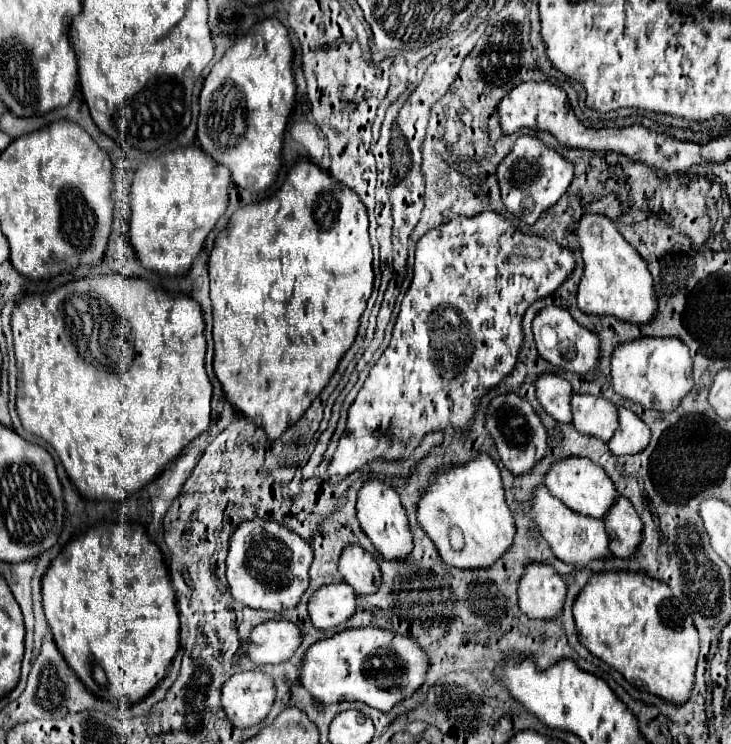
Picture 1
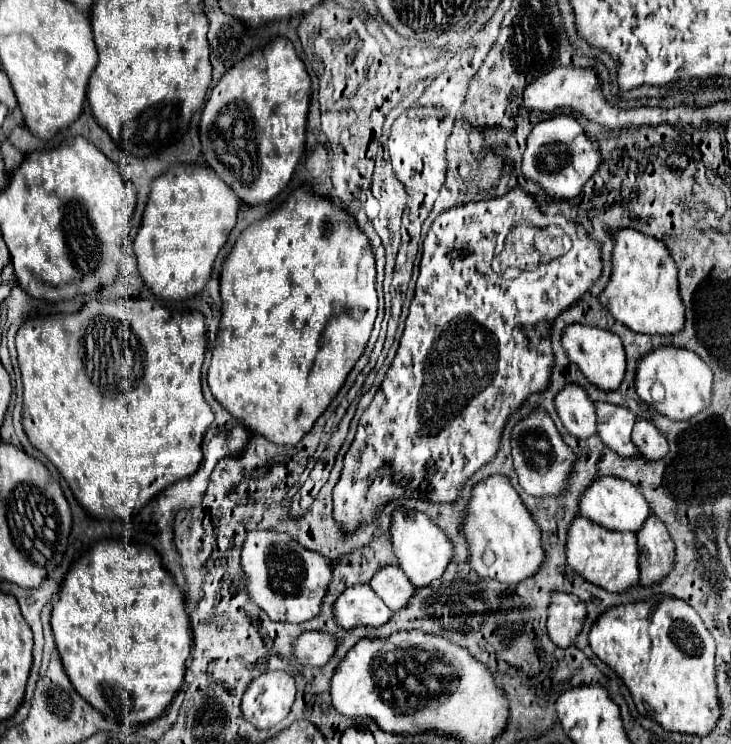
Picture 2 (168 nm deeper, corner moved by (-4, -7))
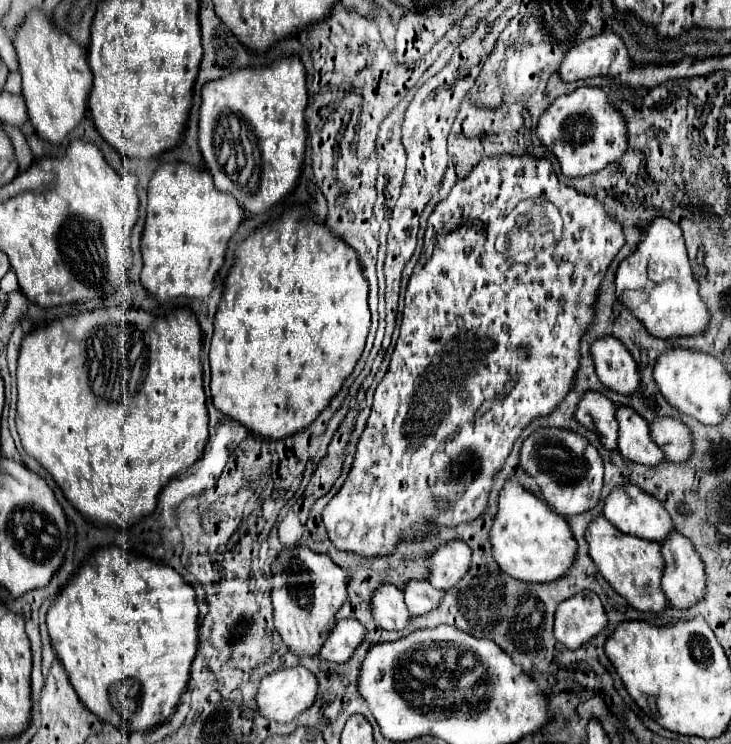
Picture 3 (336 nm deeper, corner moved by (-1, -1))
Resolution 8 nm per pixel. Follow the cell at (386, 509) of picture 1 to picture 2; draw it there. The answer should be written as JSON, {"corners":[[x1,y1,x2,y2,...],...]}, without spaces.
{"corners":[[397,509,393,513,391,543,393,543,395,557,399,559,399,567,415,587,431,585,435,579,439,579,445,573,447,565,453,559,453,543,425,513,419,511]]}

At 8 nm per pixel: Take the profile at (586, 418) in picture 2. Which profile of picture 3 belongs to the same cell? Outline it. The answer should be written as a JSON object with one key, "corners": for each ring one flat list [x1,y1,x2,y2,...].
{"corners":[[586,391,576,407,576,419,580,425,600,437,606,449,616,449,616,419,614,403,596,391]]}

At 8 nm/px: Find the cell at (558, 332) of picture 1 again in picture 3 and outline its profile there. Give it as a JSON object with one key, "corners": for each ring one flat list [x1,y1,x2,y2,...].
{"corners":[[604,335,596,341,592,341,590,345,590,355,592,355,592,361,594,361,594,369,596,369,596,375,598,379,612,391,618,391,618,393,630,393,638,389,640,385,640,375,636,373,636,361,632,359,630,351,624,347,624,343,620,343,620,339,616,339,614,335]]}

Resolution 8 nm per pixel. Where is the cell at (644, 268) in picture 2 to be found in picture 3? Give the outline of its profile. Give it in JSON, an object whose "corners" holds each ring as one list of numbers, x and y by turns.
{"corners":[[656,217,654,221,650,221,644,229,642,229,642,239,636,245,636,249,620,263,618,271,616,271,616,279,614,279,616,291,642,291,648,299,636,307,636,311,632,311,632,315,636,315,636,319,640,319,644,323,644,327,650,331,650,335,654,337,684,337,684,335,696,335,700,331,704,331,704,327,708,325,708,311,698,295,698,287,696,287,696,279,692,275,690,263,688,263,688,255,686,255,686,245,684,245,684,237,682,237,682,229,672,223,666,217]]}

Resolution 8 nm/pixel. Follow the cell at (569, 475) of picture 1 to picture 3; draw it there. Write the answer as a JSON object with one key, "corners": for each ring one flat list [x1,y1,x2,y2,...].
{"corners":[[624,483,624,485,614,487,610,491,610,495,604,499,602,515,618,531,628,533,628,535,636,535,636,537,642,537,642,539,650,539,650,541,660,541,660,539,664,539,664,535,668,535,674,529,674,523,672,523,670,515,664,511,664,505,632,483]]}

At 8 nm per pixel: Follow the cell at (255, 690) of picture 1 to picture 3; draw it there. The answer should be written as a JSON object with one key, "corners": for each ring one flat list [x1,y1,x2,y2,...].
{"corners":[[304,667,272,671,258,685,258,711,266,719,290,723,314,703,316,689,316,677]]}

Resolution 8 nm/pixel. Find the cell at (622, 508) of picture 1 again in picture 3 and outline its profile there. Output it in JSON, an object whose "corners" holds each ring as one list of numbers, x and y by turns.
{"corners":[[672,531,664,541,660,541,660,551,664,557,662,571,662,591,676,607,688,607,702,599,704,595,704,565,696,551,684,535]]}

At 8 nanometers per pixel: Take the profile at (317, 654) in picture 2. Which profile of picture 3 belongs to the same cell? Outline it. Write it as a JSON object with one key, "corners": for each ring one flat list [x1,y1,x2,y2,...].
{"corners":[[340,619,334,623,332,631,324,639,320,647,320,659,328,659,334,663,346,663,354,649,364,639,364,627,356,619]]}

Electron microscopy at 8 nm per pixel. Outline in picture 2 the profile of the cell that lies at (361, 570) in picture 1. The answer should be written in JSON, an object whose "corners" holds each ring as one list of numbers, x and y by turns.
{"corners":[[399,567,381,569,369,581,369,585,385,601,385,605,391,607,393,611,407,607,411,597,415,595,415,589,417,589,411,585,411,581,405,577,405,573]]}

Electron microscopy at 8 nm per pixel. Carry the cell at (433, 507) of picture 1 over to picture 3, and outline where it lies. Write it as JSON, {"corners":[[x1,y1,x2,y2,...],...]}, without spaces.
{"corners":[[508,479,498,495,496,517,490,529,490,545,492,557,498,563,500,571,532,583,548,583,558,579,558,575,566,573,568,565,576,555,576,543,564,517,556,515,544,501,534,497,532,491,522,487,520,483]]}

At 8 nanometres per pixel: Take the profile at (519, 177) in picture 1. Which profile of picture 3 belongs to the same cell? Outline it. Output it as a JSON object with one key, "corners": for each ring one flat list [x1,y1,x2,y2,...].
{"corners":[[580,87,570,95,558,97,540,117,536,137,552,153,566,177,594,175,608,163,618,161,626,151,626,127,622,113,616,111,610,99,600,89]]}

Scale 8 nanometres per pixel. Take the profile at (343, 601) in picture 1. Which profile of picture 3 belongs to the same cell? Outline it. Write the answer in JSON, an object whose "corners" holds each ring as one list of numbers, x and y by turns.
{"corners":[[382,583,380,587,376,587,370,595,368,605,376,625,380,625,382,629,404,629,406,621,410,619,400,589,390,583]]}

